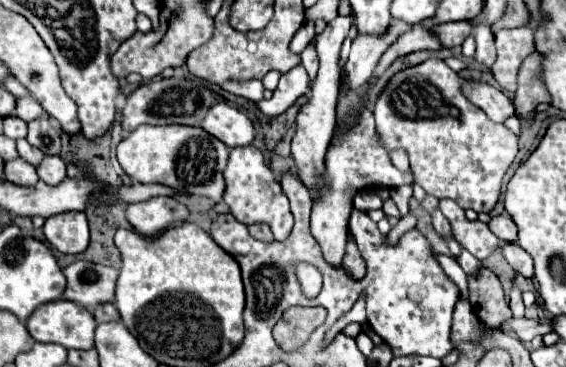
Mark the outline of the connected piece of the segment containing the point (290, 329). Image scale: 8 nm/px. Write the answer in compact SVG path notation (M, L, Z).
M291 307L287 309L277 325L273 327L273 337L283 351L295 351L305 345L311 333L325 321L323 307Z

